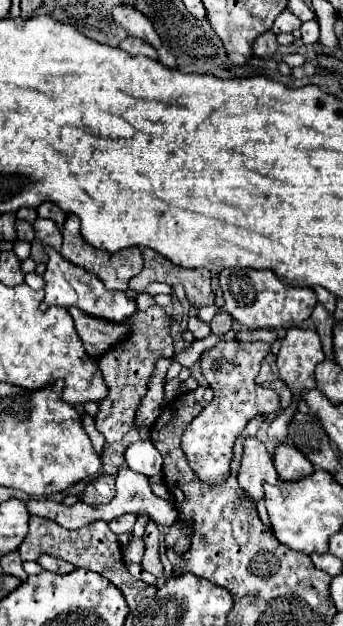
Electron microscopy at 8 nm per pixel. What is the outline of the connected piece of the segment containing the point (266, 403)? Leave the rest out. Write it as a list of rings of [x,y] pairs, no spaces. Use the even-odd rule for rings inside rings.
[[[218,342],[200,358],[202,374],[214,390],[214,400],[202,410],[204,418],[202,414],[196,416],[196,420],[192,420],[192,424],[184,432],[182,450],[186,452],[192,470],[206,484],[222,484],[228,478],[234,440],[246,428],[248,420],[258,414],[264,416],[268,412],[280,410],[280,396],[274,390],[266,390],[254,382],[268,352],[270,344],[264,342]],[[214,360],[224,360],[222,370],[214,370]]]

